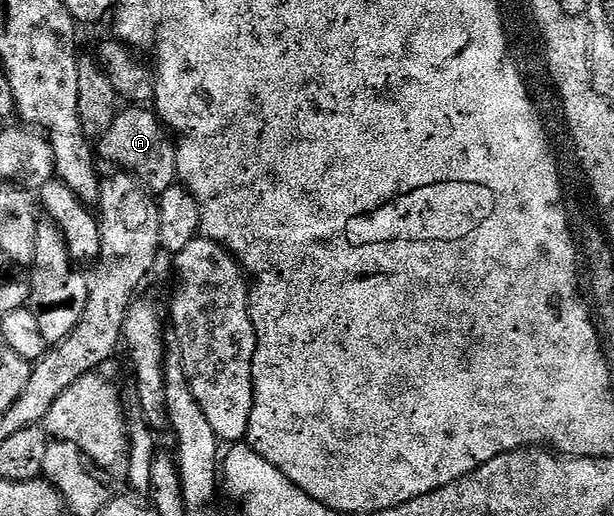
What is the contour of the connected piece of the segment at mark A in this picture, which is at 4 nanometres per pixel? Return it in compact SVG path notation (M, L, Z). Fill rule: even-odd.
M141 104L122 109L109 131L100 139L99 145L102 163L114 162L117 165L114 167L128 172L154 195L160 196L167 188L178 185L177 143L152 109Z

